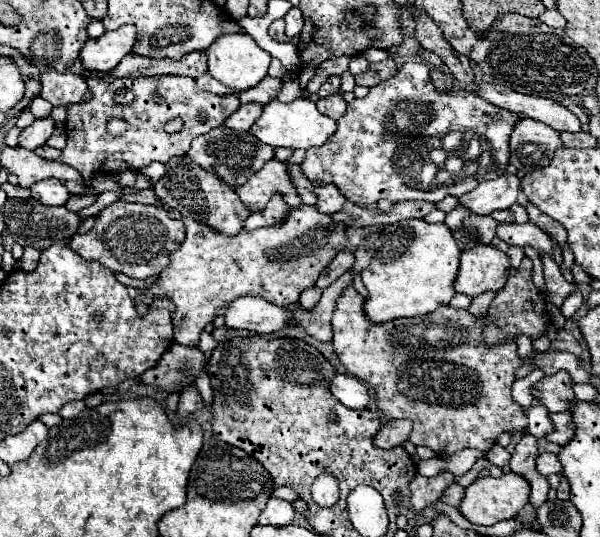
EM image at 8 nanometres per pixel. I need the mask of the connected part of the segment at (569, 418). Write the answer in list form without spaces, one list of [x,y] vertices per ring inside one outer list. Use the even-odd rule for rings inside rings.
[[[567,410],[567,412],[559,412],[559,414],[551,414],[551,420],[555,422],[555,430],[553,434],[547,436],[549,442],[555,442],[555,444],[567,444],[569,440],[573,440],[575,436],[575,422],[573,422],[573,414]]]

